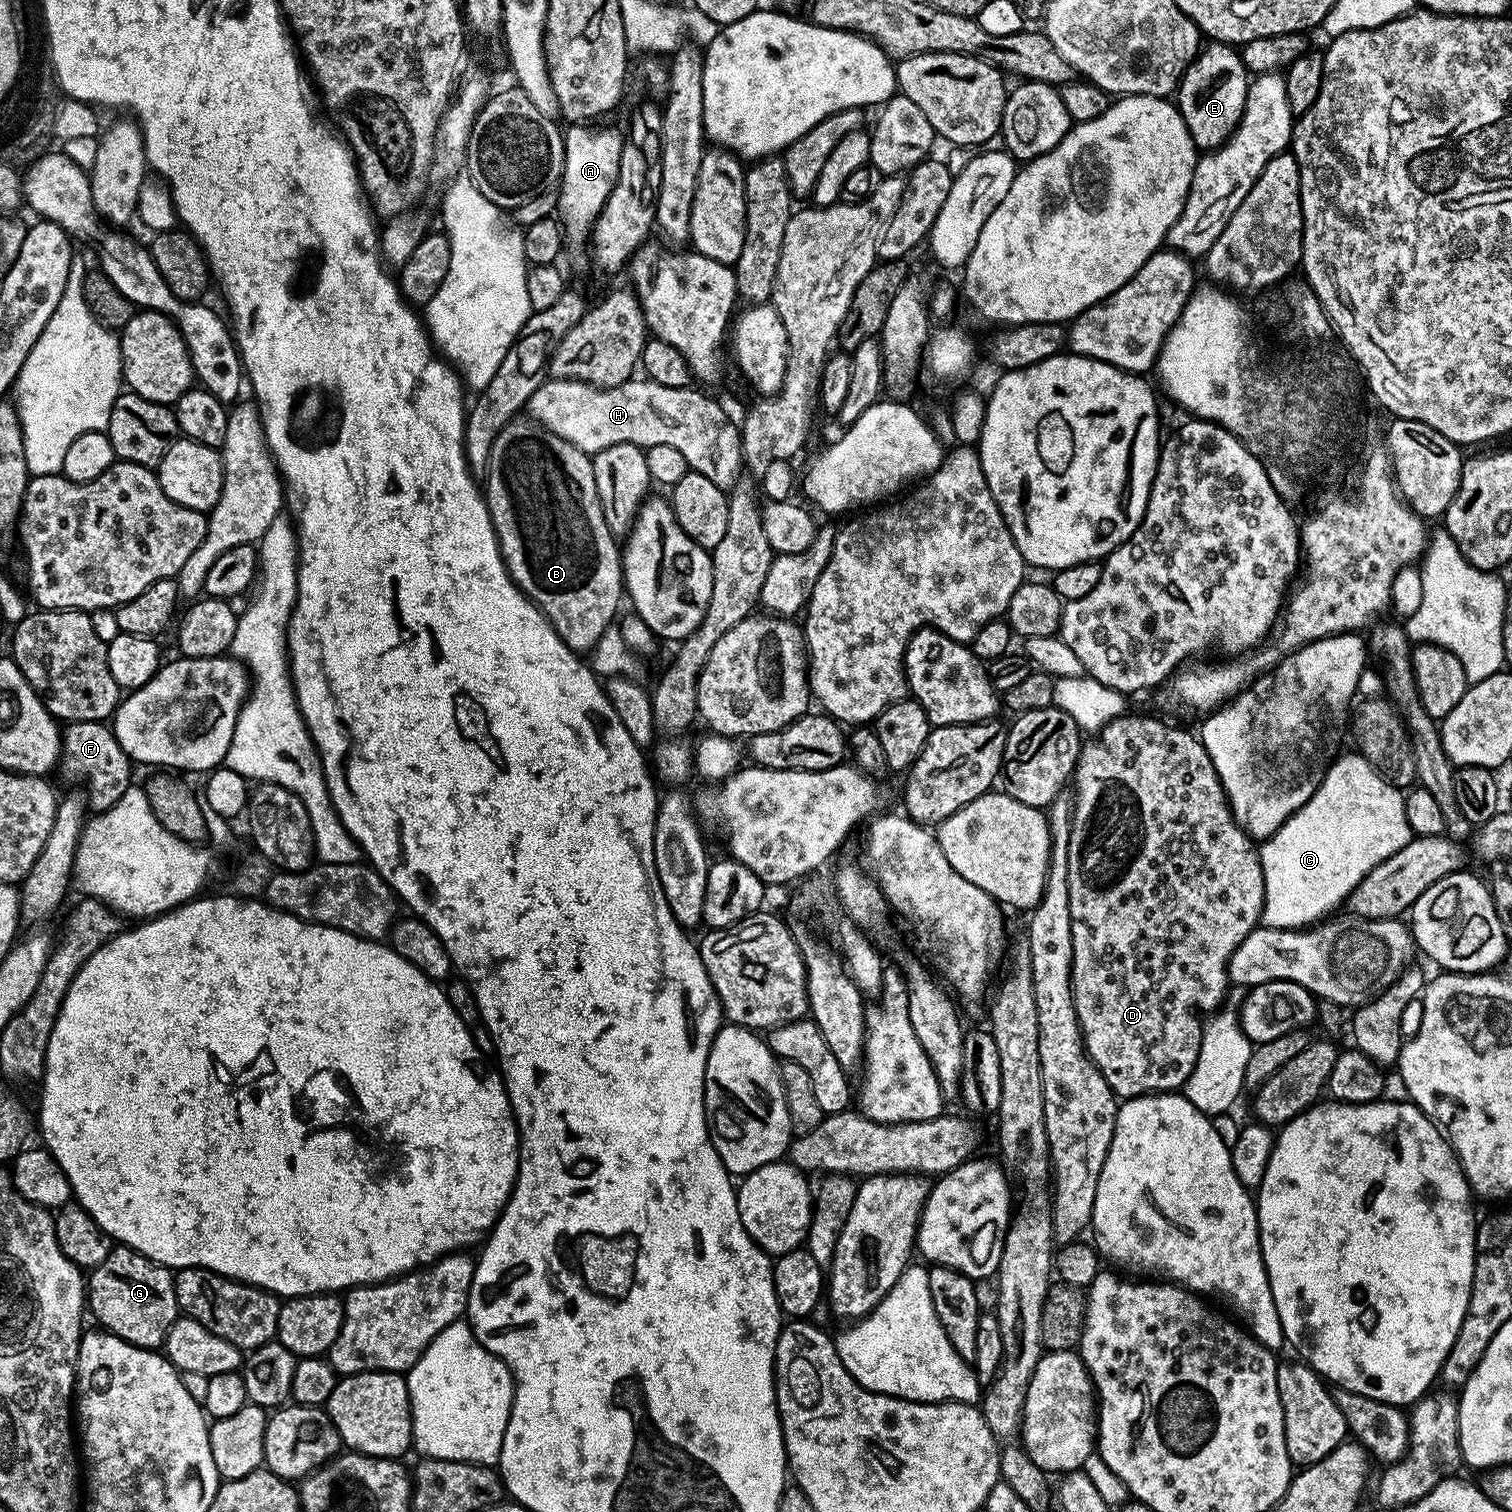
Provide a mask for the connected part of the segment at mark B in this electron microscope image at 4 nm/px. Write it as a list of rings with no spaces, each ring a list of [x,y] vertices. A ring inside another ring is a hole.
[[[517,418],[511,420],[494,440],[487,476],[488,512],[512,583],[519,586],[573,652],[584,654],[584,651],[595,649],[604,631],[613,627],[616,611],[620,608],[620,596],[622,600],[626,589],[622,548],[610,526],[606,526],[589,453],[558,438],[558,434],[531,418]]]

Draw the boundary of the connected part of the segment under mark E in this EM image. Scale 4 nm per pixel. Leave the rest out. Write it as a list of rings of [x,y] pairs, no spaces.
[[[1209,43],[1188,65],[1174,93],[1174,103],[1180,109],[1197,149],[1219,148],[1232,137],[1232,131],[1244,113],[1249,83],[1250,73],[1244,65],[1244,57],[1231,44]]]

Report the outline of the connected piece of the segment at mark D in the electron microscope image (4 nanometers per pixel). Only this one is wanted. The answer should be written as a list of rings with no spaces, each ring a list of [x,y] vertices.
[[[1123,714],[1109,721],[1091,738],[1083,741],[1074,773],[1074,807],[1068,847],[1068,885],[1070,886],[1070,934],[1072,935],[1072,997],[1074,1010],[1084,1035],[1084,1048],[1094,1066],[1106,1078],[1118,1098],[1132,1100],[1153,1092],[1176,1092],[1198,1062],[1198,1050],[1206,1017],[1221,1007],[1230,989],[1228,960],[1234,950],[1261,923],[1264,914],[1264,875],[1257,845],[1232,816],[1228,795],[1195,735],[1172,724],[1163,724],[1152,716]]]

